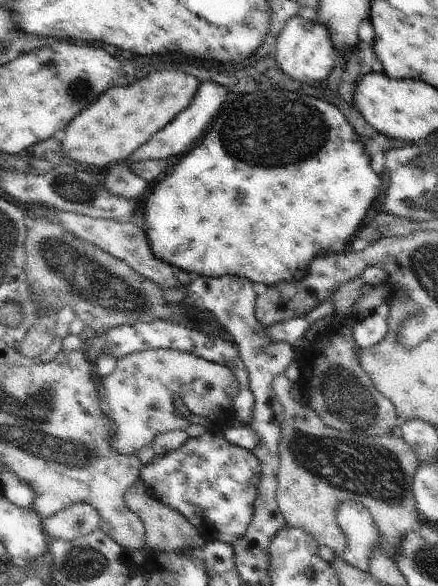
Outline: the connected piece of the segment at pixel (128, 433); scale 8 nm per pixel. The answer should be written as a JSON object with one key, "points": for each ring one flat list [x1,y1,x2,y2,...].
{"points":[[155,348,117,359,115,371,102,378,102,384,104,393,99,394,98,402,116,425,111,445,116,452,129,455,151,445,157,435,188,425,176,412,173,401,181,399,189,413,215,421,231,411,240,390,239,380,229,366,173,348]]}

